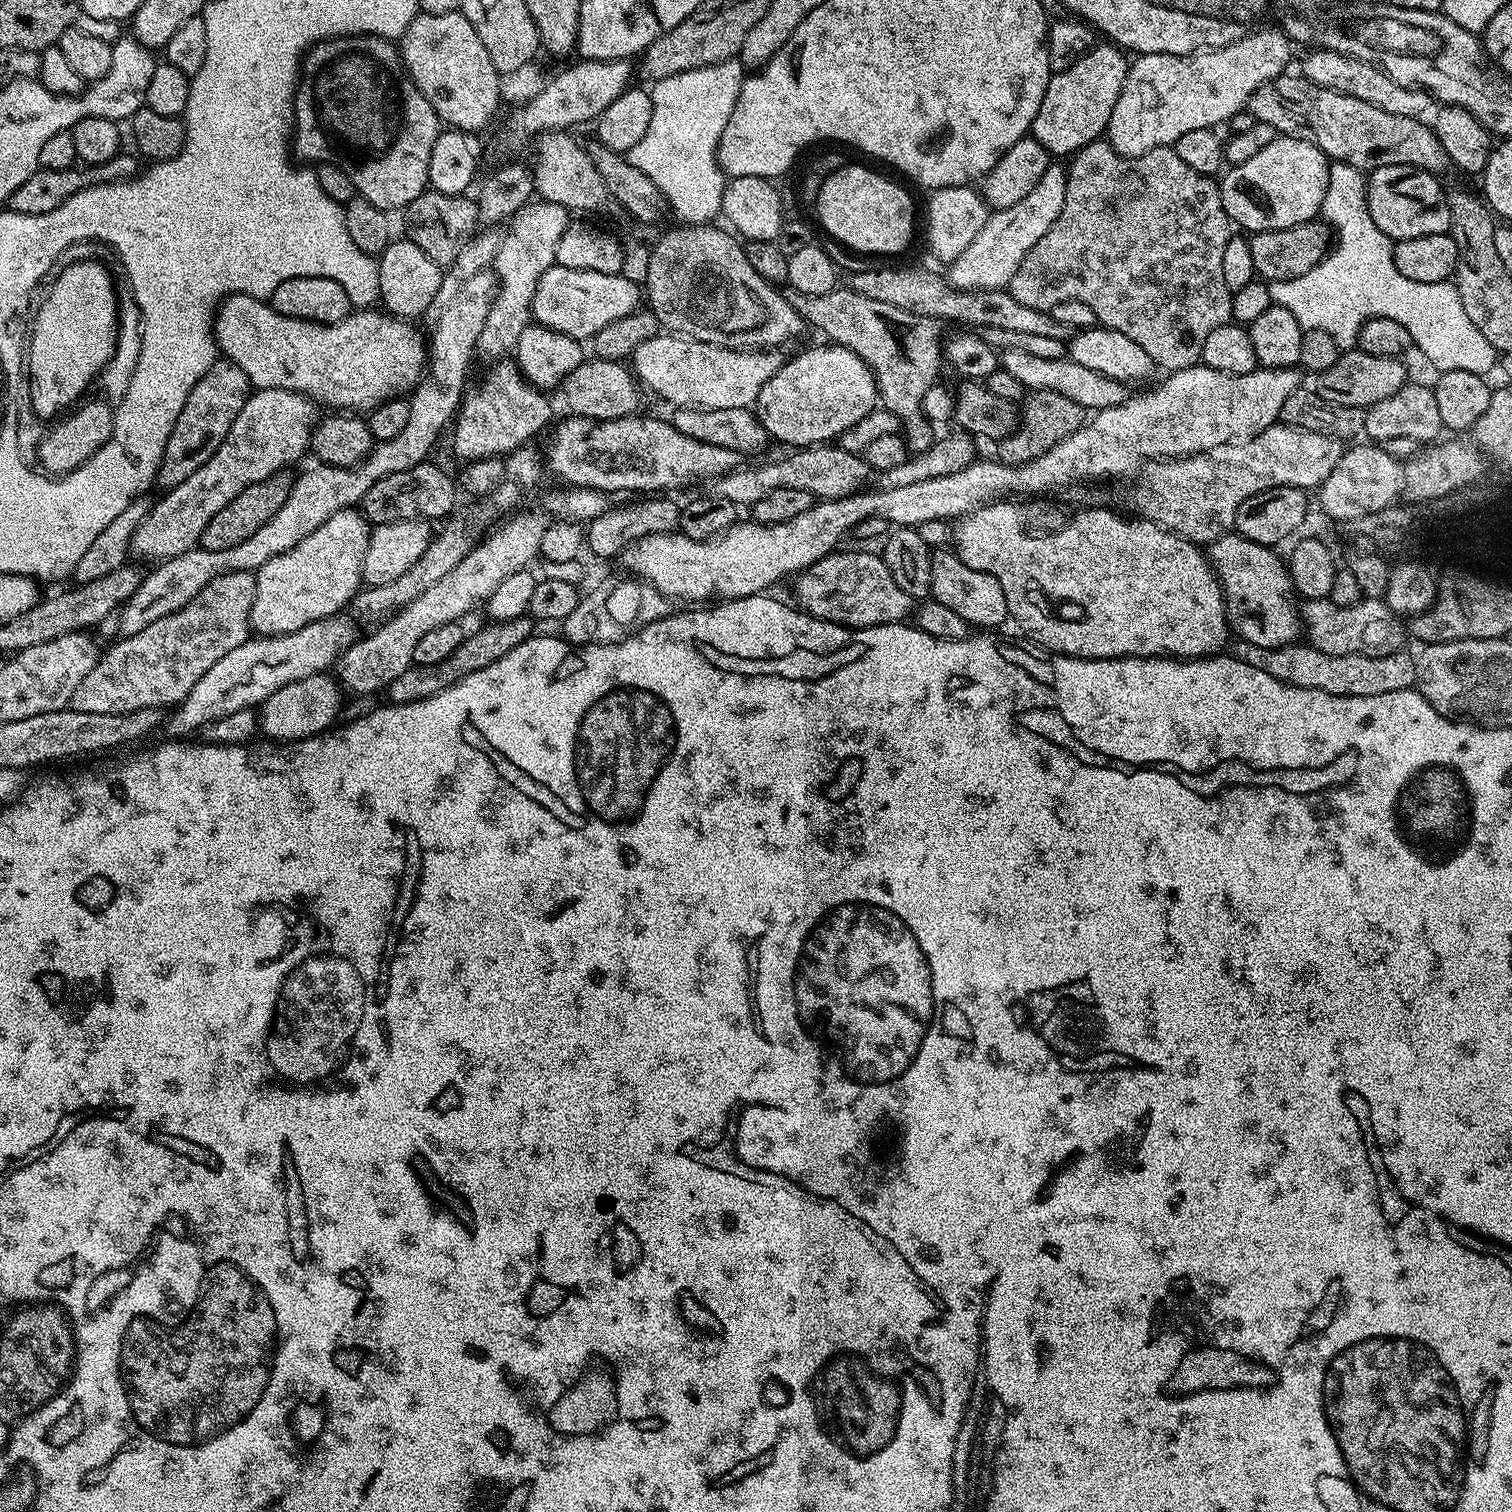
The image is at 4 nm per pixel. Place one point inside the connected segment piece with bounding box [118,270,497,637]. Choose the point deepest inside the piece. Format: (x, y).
(320, 492)

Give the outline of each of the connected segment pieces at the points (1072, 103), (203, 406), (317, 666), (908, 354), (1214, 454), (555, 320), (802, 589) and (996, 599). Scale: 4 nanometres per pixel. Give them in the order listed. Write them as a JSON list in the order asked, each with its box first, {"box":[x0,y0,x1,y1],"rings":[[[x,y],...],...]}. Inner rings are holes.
[{"box":[1031,42,1129,158],"rings":[[[1100,42],[1082,58],[1078,58],[1078,62],[1070,66],[1070,70],[1053,74],[1046,86],[1042,106],[1038,106],[1038,112],[1032,123],[1031,139],[1037,140],[1049,154],[1056,158],[1071,157],[1087,144],[1093,144],[1101,139],[1107,133],[1110,114],[1114,114],[1114,102],[1118,102],[1118,94],[1122,94],[1129,63],[1129,57],[1117,45],[1111,42]]]},{"box":[156,358,254,490],"rings":[[[217,358],[198,378],[194,390],[190,390],[190,398],[186,398],[186,406],[182,406],[182,414],[178,414],[178,422],[174,422],[174,430],[166,442],[164,457],[156,475],[156,484],[169,490],[184,482],[198,466],[204,466],[234,426],[234,418],[238,418],[238,410],[246,406],[254,389],[248,376],[233,360]]]},{"box":[172,614,354,738],"rings":[[[337,614],[328,616],[325,620],[315,620],[302,630],[294,633],[286,633],[281,636],[260,636],[259,638],[249,638],[245,644],[238,646],[235,650],[230,650],[230,654],[222,657],[222,662],[214,662],[210,670],[198,682],[188,697],[180,701],[176,712],[172,716],[173,737],[188,738],[191,732],[196,732],[200,727],[209,726],[215,723],[217,719],[224,715],[234,714],[236,709],[253,709],[259,705],[268,693],[274,690],[282,690],[284,684],[289,684],[299,680],[302,676],[313,676],[319,672],[331,669],[339,661],[340,656],[352,645],[354,633],[352,633],[352,624],[347,620],[347,615]]]},{"box":[790,286,941,453],"rings":[[[837,286],[830,294],[792,292],[790,299],[805,325],[821,328],[831,343],[849,348],[866,362],[876,377],[876,391],[883,411],[894,414],[902,422],[907,447],[917,453],[932,445],[934,425],[924,415],[924,399],[926,390],[930,390],[939,377],[936,375],[940,372],[941,321],[898,310],[898,306],[890,306],[890,302],[865,298],[847,286]]]},{"box":[1132,422,1342,546],"rings":[[[1277,422],[1268,428],[1261,428],[1256,436],[1241,439],[1231,444],[1212,447],[1209,452],[1184,454],[1179,458],[1164,458],[1161,464],[1148,462],[1143,465],[1144,473],[1136,480],[1132,488],[1132,500],[1141,517],[1154,521],[1160,528],[1174,532],[1197,546],[1207,546],[1220,536],[1227,536],[1235,529],[1236,511],[1246,498],[1262,494],[1271,488],[1294,486],[1305,490],[1319,489],[1330,470],[1342,455],[1341,441],[1326,434],[1311,432],[1305,428],[1295,428],[1283,422]]]},{"box":[532,266,641,342],"rings":[[[553,266],[546,270],[546,274],[540,276],[532,303],[532,315],[535,323],[544,324],[584,342],[608,323],[636,312],[641,304],[641,289],[625,276]]]},{"box":[795,551,913,628],"rings":[[[829,551],[828,555],[807,565],[795,577],[796,600],[803,611],[819,620],[843,624],[846,628],[869,628],[875,624],[894,624],[905,619],[913,607],[913,597],[898,590],[890,578],[883,555],[872,552]]]},{"box":[931,546,1009,630],"rings":[[[940,546],[932,552],[932,591],[931,599],[942,602],[942,606],[950,606],[958,618],[962,618],[969,626],[980,630],[996,630],[1003,620],[1009,619],[1006,598],[1002,594],[1002,586],[996,579],[982,570],[970,570],[966,562],[962,562],[955,551]]]}]

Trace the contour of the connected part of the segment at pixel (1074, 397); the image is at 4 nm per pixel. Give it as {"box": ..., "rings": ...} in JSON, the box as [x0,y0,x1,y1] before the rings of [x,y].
{"box":[1002,348,1130,410],"rings":[[[1013,348],[1003,353],[1002,368],[1003,371],[1014,374],[1014,378],[1022,382],[1025,390],[1062,394],[1062,398],[1070,398],[1070,402],[1081,404],[1086,410],[1113,408],[1125,403],[1130,396],[1129,389],[1124,384],[1103,376],[1097,370],[1080,366],[1069,358],[1034,358],[1034,354],[1026,354],[1026,350]]]}

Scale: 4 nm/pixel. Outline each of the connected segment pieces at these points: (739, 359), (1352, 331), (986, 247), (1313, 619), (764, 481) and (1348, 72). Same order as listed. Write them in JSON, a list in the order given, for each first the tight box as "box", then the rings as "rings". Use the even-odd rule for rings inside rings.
[{"box":[630,334,785,410],"rings":[[[656,334],[630,357],[630,368],[645,389],[653,388],[672,406],[734,410],[755,405],[756,395],[785,361],[776,350],[739,352],[732,346],[707,344],[679,334]],[[664,335],[664,336],[662,336]],[[632,363],[632,364],[631,364]]]},{"box":[1268,163,1498,376],"rings":[[[1333,163],[1328,169],[1328,189],[1324,199],[1323,211],[1332,212],[1331,227],[1334,229],[1335,247],[1329,251],[1318,266],[1314,266],[1306,274],[1295,276],[1289,280],[1274,280],[1268,284],[1273,305],[1290,310],[1294,318],[1298,318],[1301,328],[1310,330],[1326,330],[1330,338],[1341,350],[1352,350],[1357,347],[1360,327],[1373,316],[1394,318],[1401,326],[1406,326],[1413,345],[1440,372],[1450,370],[1470,370],[1474,374],[1484,376],[1498,364],[1498,353],[1490,342],[1478,331],[1478,326],[1470,322],[1466,309],[1462,307],[1462,298],[1458,298],[1455,283],[1427,284],[1414,282],[1410,278],[1402,278],[1394,266],[1392,257],[1393,240],[1378,226],[1374,226],[1374,218],[1370,218],[1368,209],[1368,185],[1363,171],[1349,164]]]},{"box":[947,162,1068,290],"rings":[[[1060,162],[1049,163],[1046,174],[1022,198],[1022,202],[1016,203],[1009,208],[1001,208],[993,211],[988,217],[986,226],[978,230],[978,238],[958,254],[958,258],[947,269],[947,279],[956,288],[967,288],[969,290],[979,290],[981,288],[1002,288],[1007,289],[1008,283],[1018,274],[1018,266],[1022,266],[1022,258],[1054,226],[1058,214],[1062,214],[1062,202],[1066,202],[1066,182],[1068,173],[1065,165]]]},{"box":[1298,598,1406,656],"rings":[[[1362,598],[1354,606],[1338,606],[1333,600],[1304,600],[1302,606],[1299,609],[1298,615],[1302,621],[1303,631],[1306,633],[1307,643],[1311,644],[1313,648],[1322,650],[1322,654],[1334,654],[1335,656],[1345,656],[1346,654],[1362,654],[1363,656],[1385,656],[1386,654],[1394,654],[1395,652],[1401,651],[1405,647],[1404,636],[1406,640],[1406,628],[1404,628],[1400,623],[1402,623],[1401,617],[1395,612],[1391,612],[1388,609],[1387,604],[1384,603],[1383,599],[1365,599]]]},{"box":[719,446,874,506],"rings":[[[813,446],[792,450],[789,453],[789,456],[782,457],[777,464],[756,464],[753,468],[740,466],[719,477],[719,495],[730,498],[737,506],[751,506],[754,502],[758,502],[758,498],[770,494],[770,490],[778,490],[782,486],[791,486],[794,490],[806,490],[813,498],[819,498],[820,500],[843,500],[853,492],[863,489],[866,485],[864,483],[868,480],[868,475],[873,475],[874,472],[863,455],[847,452],[838,446]]]},{"box":[1299,51,1433,120],"rings":[[[1315,51],[1301,62],[1299,68],[1303,76],[1314,84],[1322,82],[1323,88],[1334,86],[1335,92],[1346,90],[1347,96],[1352,96],[1356,86],[1358,86],[1360,88],[1360,98],[1366,98],[1366,102],[1370,102],[1382,110],[1390,110],[1390,114],[1402,114],[1402,118],[1418,120],[1427,117],[1428,107],[1430,107],[1429,112],[1433,107],[1433,97],[1429,96],[1427,92],[1417,87],[1404,88],[1398,82],[1390,79],[1384,73],[1383,68],[1377,65],[1368,64],[1365,60],[1359,60],[1353,56],[1347,56],[1338,52]]]}]

